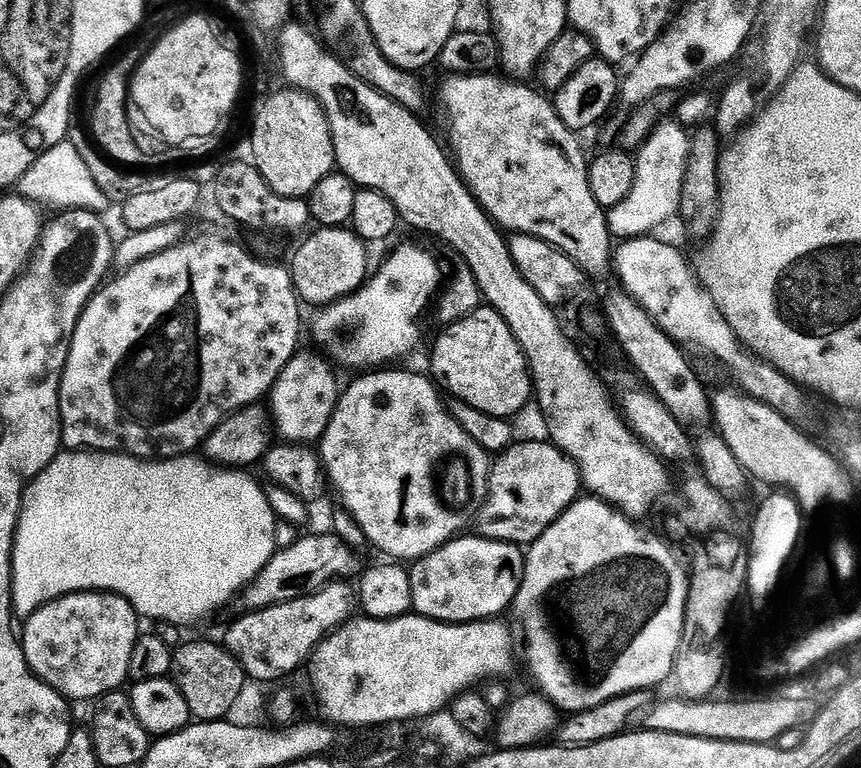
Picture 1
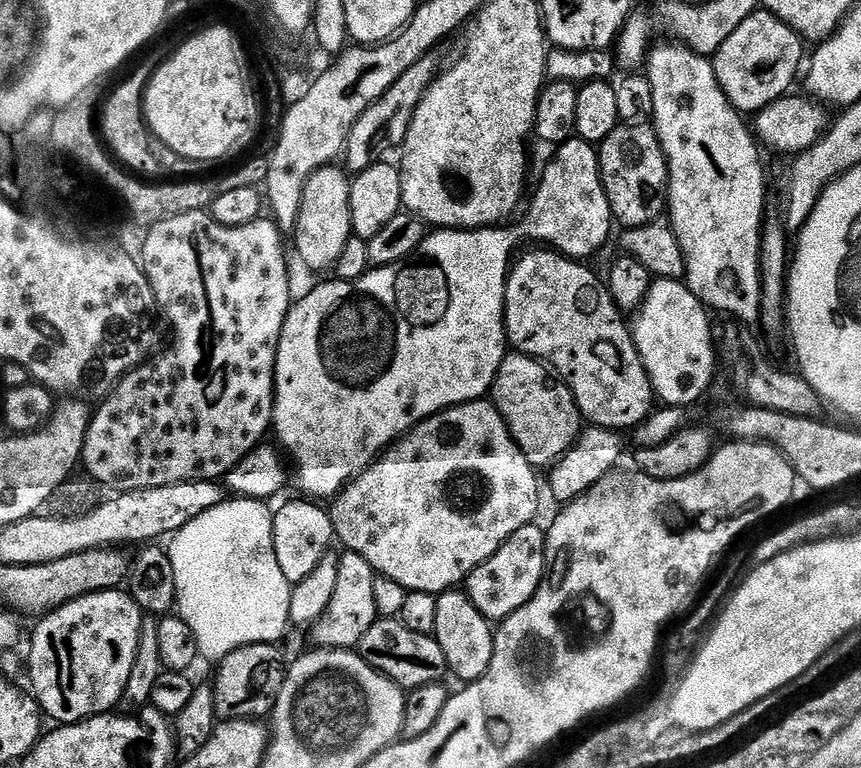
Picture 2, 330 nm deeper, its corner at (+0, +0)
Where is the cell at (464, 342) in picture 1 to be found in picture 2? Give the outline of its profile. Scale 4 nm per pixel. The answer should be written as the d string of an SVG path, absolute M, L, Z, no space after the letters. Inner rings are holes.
M513 351L505 355L490 393L491 403L502 414L522 454L537 470L548 470L557 464L579 440L582 431L580 408L568 385L548 384L548 376L549 369L536 357Z

